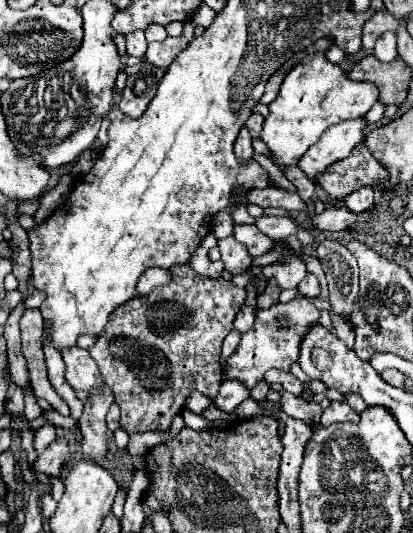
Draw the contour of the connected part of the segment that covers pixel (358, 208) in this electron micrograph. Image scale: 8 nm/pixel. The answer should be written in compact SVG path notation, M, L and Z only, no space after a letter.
M368 186L360 188L358 192L346 196L344 204L346 204L346 208L350 208L354 212L364 212L364 210L372 208L372 204L374 204L374 188L368 188Z

